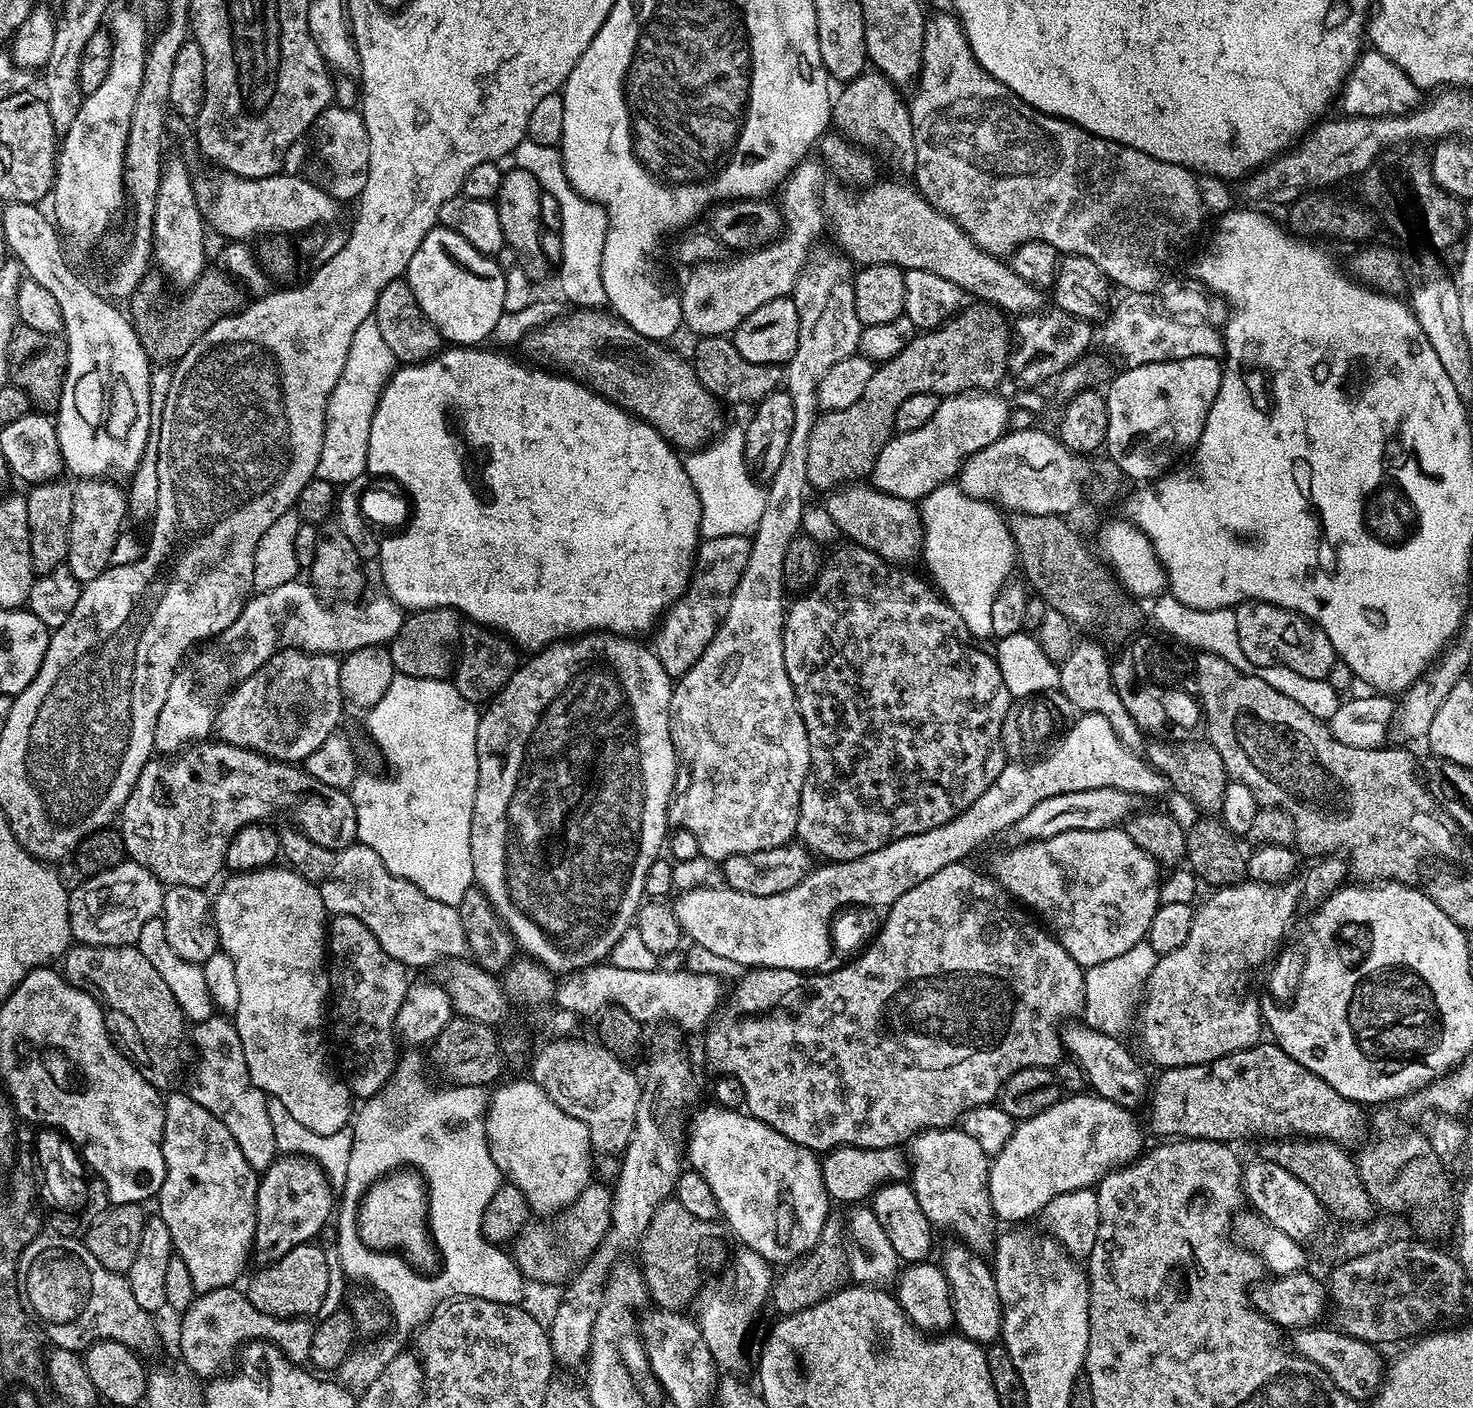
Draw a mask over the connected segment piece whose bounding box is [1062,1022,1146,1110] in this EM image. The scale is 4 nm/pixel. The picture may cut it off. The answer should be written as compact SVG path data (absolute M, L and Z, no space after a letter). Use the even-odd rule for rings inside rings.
M1083 1022L1069 1023L1062 1032L1063 1051L1076 1061L1084 1074L1085 1081L1090 1088L1092 1086L1091 1091L1118 1106L1136 1110L1139 1104L1141 1107L1142 1101L1145 1099L1146 1084L1144 1088L1143 1074L1138 1069L1132 1068L1135 1066L1136 1060L1132 1057L1131 1050L1123 1044L1124 1042L1119 1036L1099 1032L1089 1028Z

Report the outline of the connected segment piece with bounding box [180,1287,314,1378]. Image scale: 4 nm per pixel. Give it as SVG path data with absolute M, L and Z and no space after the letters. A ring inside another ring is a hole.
M235 1287L219 1288L213 1292L205 1292L197 1295L196 1299L192 1301L191 1306L182 1313L181 1320L184 1321L180 1324L180 1356L184 1359L184 1363L182 1363L183 1367L196 1378L203 1378L202 1376L208 1376L207 1378L215 1377L223 1369L220 1367L235 1354L236 1347L238 1347L238 1352L241 1346L247 1345L249 1342L267 1342L279 1348L281 1353L291 1363L297 1366L303 1365L310 1354L310 1344L314 1327L313 1321L308 1318L281 1320L278 1316L267 1316L259 1312L249 1302L247 1295L243 1291L236 1291Z

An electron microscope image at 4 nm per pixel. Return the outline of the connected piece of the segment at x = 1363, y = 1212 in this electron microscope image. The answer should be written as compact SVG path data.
M1293 1136L1272 1138L1263 1144L1259 1157L1280 1165L1302 1180L1330 1216L1348 1220L1350 1224L1361 1224L1371 1219L1373 1202L1363 1188L1355 1159L1350 1154L1348 1156L1349 1151L1343 1145L1320 1137Z

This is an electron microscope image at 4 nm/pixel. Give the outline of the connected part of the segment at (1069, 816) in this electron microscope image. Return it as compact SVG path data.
M1099 788L1098 790L1074 790L1066 794L1054 794L1054 798L1046 798L1018 818L1014 827L1016 840L1027 842L1029 840L1045 840L1054 834L1066 834L1070 830L1102 830L1109 826L1121 823L1120 804L1129 804L1129 809L1136 810L1141 807L1141 797L1133 792L1123 792L1113 788Z

